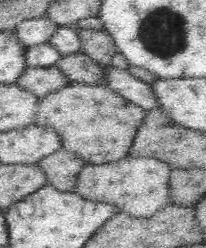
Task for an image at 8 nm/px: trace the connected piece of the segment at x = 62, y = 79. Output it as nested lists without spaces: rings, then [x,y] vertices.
[[[58,64],[50,67],[29,66],[17,83],[24,85],[26,89],[33,90],[34,93],[41,97],[70,85],[72,81],[68,74]]]

